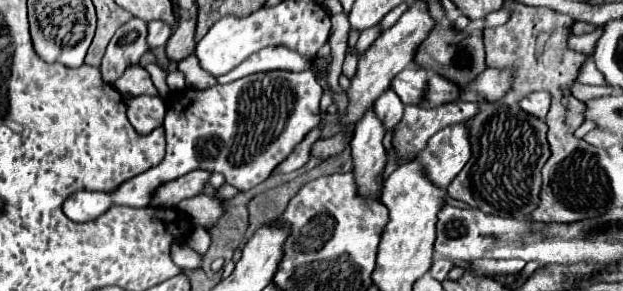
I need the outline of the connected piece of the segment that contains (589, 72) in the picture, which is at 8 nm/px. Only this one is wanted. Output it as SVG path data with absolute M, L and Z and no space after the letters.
M586 60L586 62L580 66L578 82L580 82L580 84L606 84L604 76L598 72L598 68L594 66L592 60Z

